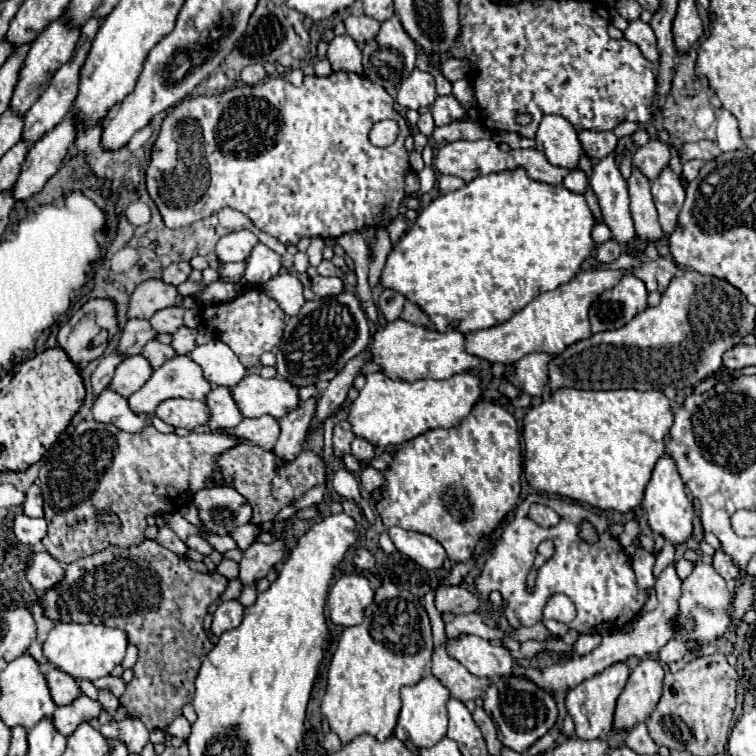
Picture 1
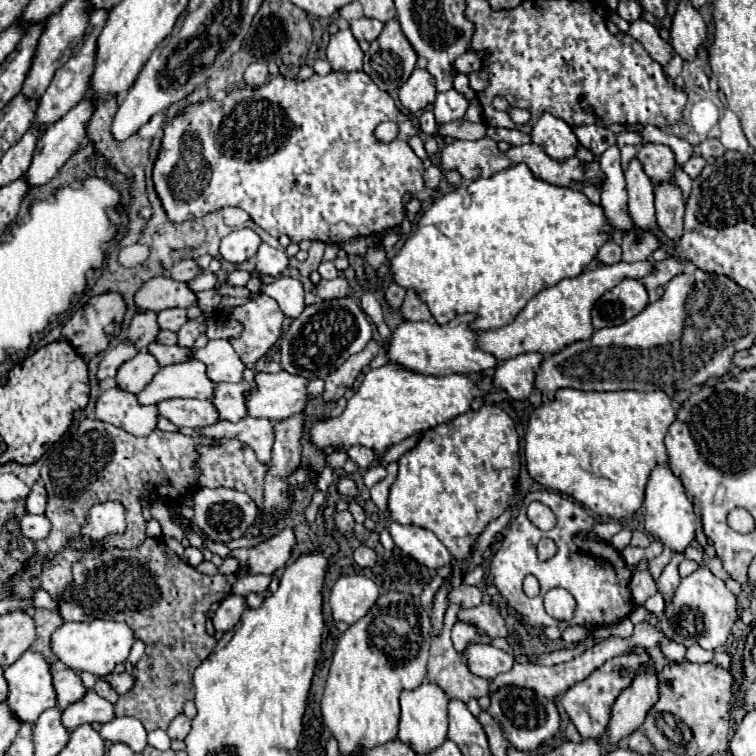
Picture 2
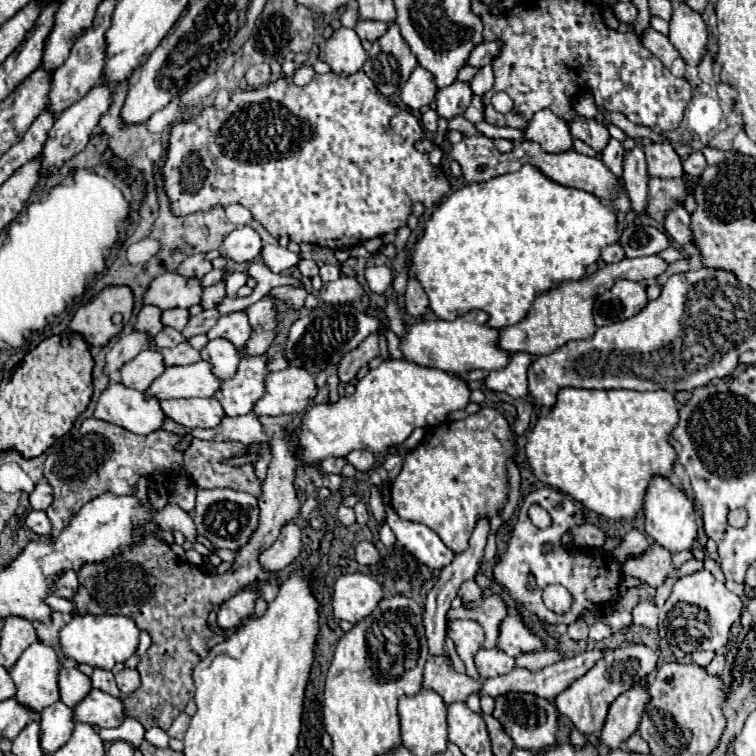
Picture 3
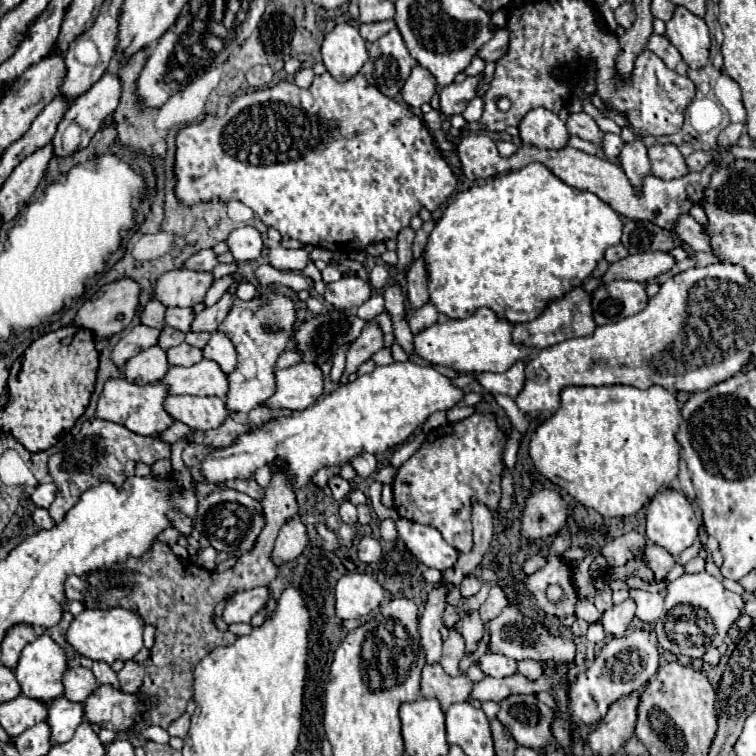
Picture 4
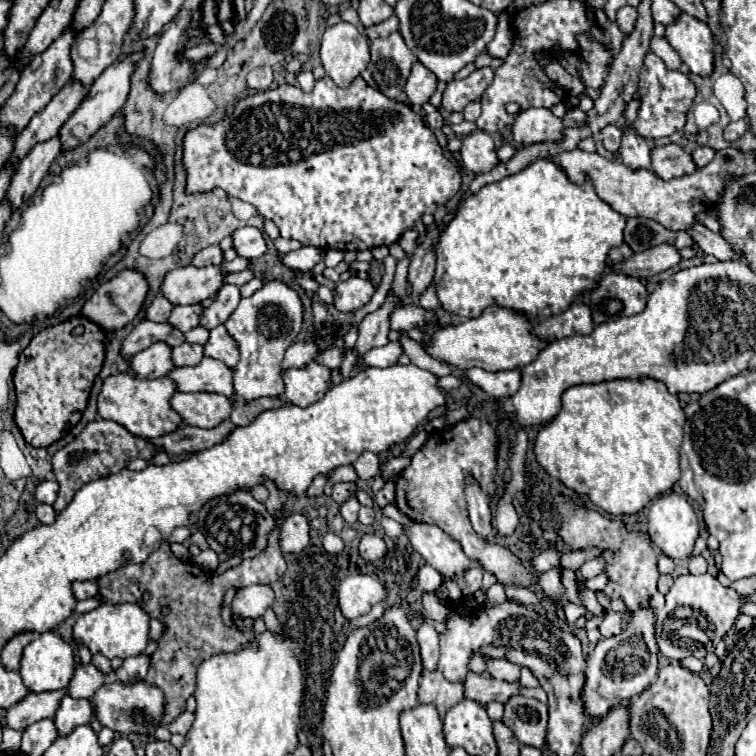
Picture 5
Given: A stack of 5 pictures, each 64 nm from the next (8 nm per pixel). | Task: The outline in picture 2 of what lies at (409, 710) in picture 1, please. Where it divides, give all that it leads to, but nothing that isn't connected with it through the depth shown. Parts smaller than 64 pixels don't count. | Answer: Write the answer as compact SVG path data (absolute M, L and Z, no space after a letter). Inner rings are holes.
M424 680L416 690L404 690L400 694L400 706L402 706L400 730L398 730L400 742L408 744L418 754L428 754L428 752L432 752L432 748L438 748L446 740L448 696L438 684Z

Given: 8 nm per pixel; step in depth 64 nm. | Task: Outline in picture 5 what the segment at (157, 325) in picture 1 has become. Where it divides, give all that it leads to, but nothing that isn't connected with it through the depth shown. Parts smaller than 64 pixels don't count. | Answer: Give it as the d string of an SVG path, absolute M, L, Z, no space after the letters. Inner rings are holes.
M192 304L192 306L174 306L168 318L168 324L172 324L174 328L178 328L180 332L188 332L190 328L198 326L198 318L200 318L202 306L200 304Z

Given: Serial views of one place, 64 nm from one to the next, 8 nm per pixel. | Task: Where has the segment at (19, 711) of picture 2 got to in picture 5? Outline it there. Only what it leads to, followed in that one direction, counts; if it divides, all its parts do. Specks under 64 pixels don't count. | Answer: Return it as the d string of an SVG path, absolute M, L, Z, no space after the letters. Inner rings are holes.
M42 632L24 648L20 676L30 692L64 690L74 672L72 648L54 632Z

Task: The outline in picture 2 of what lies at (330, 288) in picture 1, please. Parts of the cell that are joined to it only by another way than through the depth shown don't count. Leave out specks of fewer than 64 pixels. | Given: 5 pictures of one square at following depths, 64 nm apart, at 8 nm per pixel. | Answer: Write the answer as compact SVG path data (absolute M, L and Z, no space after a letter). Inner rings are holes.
M338 276L334 280L320 280L316 284L316 294L322 298L322 300L332 300L332 298L340 298L340 296L348 296L350 294L350 286L346 282L346 278Z

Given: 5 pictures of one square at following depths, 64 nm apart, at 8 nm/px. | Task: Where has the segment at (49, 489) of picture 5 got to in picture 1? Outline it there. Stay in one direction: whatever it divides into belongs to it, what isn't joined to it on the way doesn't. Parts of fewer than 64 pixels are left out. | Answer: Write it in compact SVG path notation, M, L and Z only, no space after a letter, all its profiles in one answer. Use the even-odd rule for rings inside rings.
M32 484L26 490L26 500L24 500L24 514L30 518L40 518L42 516L42 496L40 496L40 488L36 484Z

